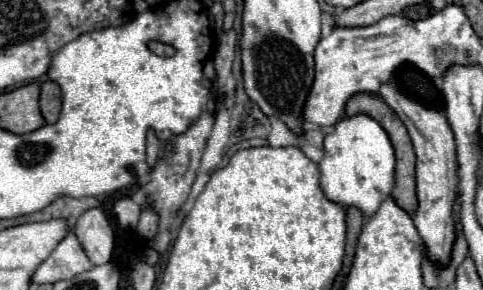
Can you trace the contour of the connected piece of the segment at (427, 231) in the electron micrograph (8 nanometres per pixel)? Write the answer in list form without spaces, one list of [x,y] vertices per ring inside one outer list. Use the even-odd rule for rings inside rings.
[[[384,82],[378,94],[398,114],[398,118],[404,122],[412,138],[414,152],[416,152],[416,192],[418,192],[418,210],[414,214],[414,224],[424,240],[426,254],[434,262],[446,264],[450,260],[450,250],[456,238],[454,218],[452,218],[452,206],[458,190],[458,176],[456,176],[458,162],[456,162],[454,132],[440,110],[426,108],[418,100],[402,94],[396,84]]]

